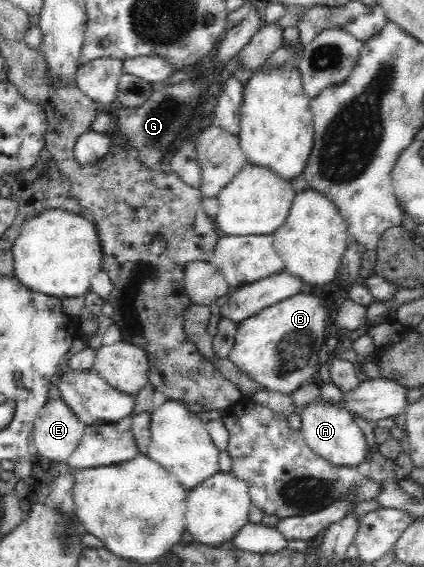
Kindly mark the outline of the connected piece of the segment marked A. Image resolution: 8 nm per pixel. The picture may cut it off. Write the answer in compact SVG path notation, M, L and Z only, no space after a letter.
M318 396L305 405L304 409L301 410L300 417L300 431L307 446L314 453L317 453L332 465L357 466L364 462L364 455L368 451L366 439L348 410Z

